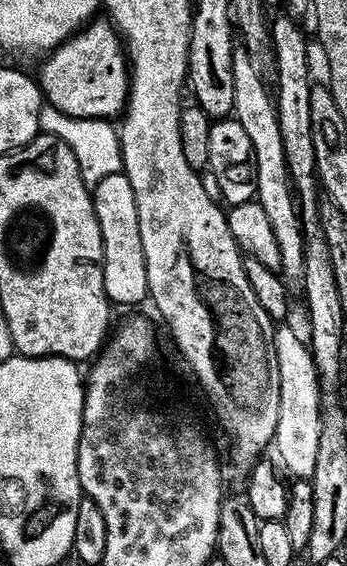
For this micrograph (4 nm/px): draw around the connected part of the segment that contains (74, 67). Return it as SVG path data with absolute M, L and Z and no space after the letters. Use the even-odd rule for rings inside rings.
M93 18L59 47L52 48L44 61L38 82L45 100L51 106L70 117L83 119L111 120L112 115L119 116L123 112L128 101L130 68L124 44L107 18Z

